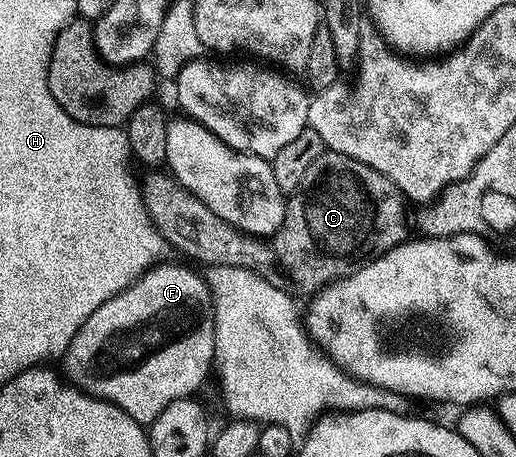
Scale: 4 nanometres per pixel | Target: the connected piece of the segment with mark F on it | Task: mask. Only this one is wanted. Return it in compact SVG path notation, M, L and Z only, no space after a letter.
M160 262L154 267L148 267L134 283L130 283L124 291L118 291L109 301L105 301L88 317L77 329L73 341L67 347L65 362L67 362L66 378L80 391L86 391L88 395L94 395L96 399L106 399L108 403L114 403L121 408L133 421L141 425L150 425L173 401L194 396L195 390L207 379L207 374L212 374L215 361L215 308L211 297L211 289L206 278L202 279L195 271L187 267L178 267L175 263Z

